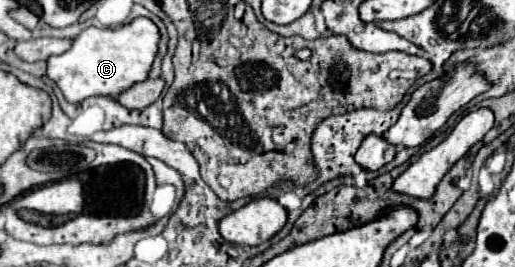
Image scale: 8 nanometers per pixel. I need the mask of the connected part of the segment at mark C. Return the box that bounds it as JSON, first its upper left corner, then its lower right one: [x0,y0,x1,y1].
[47,18,161,102]

